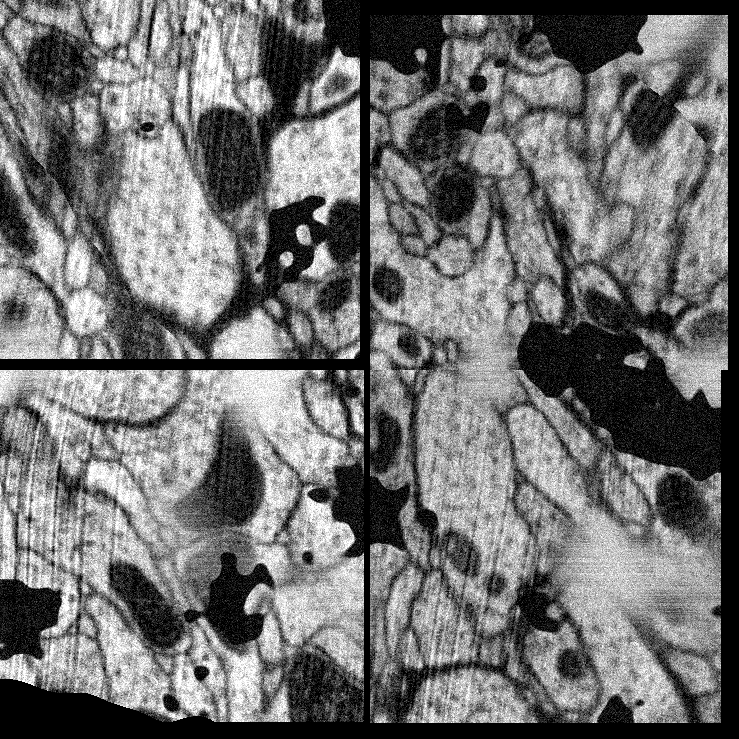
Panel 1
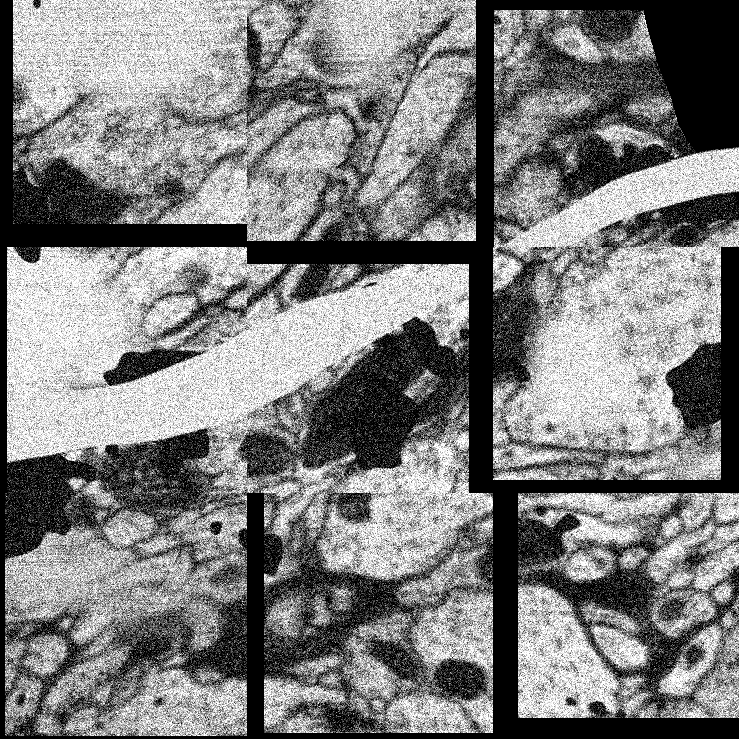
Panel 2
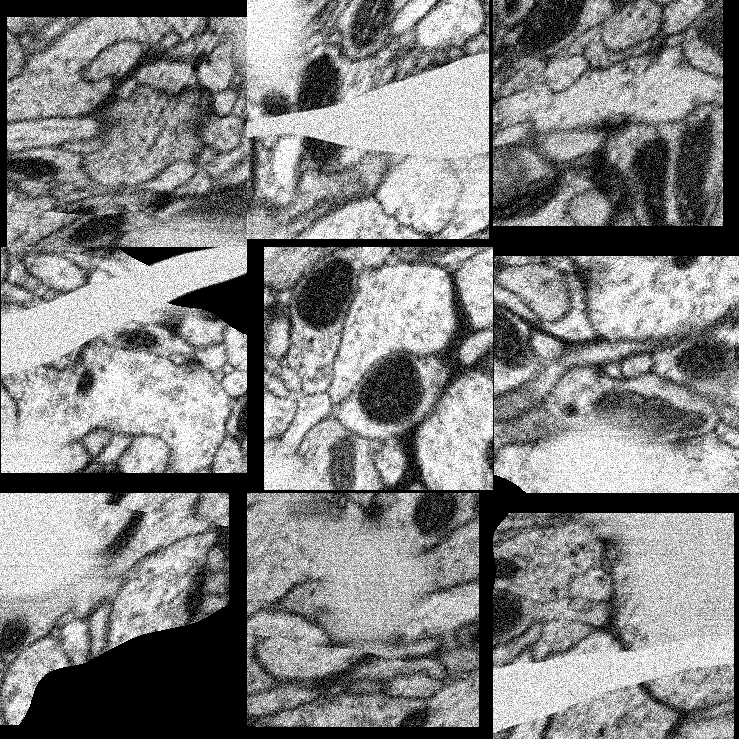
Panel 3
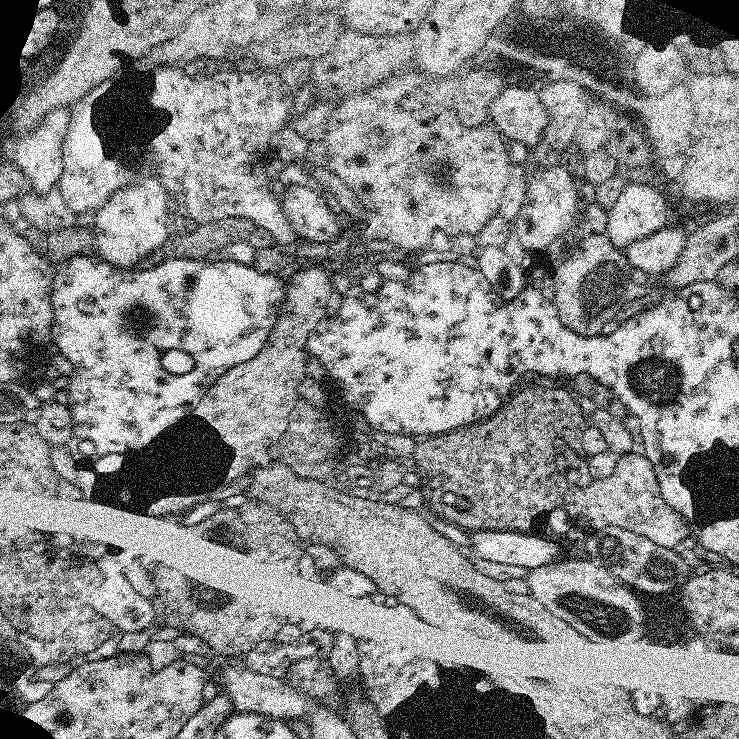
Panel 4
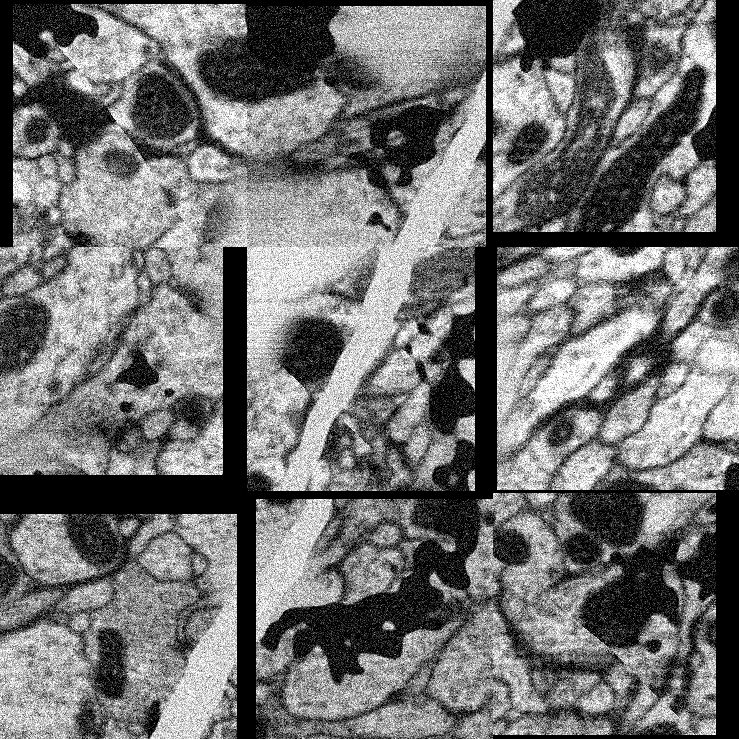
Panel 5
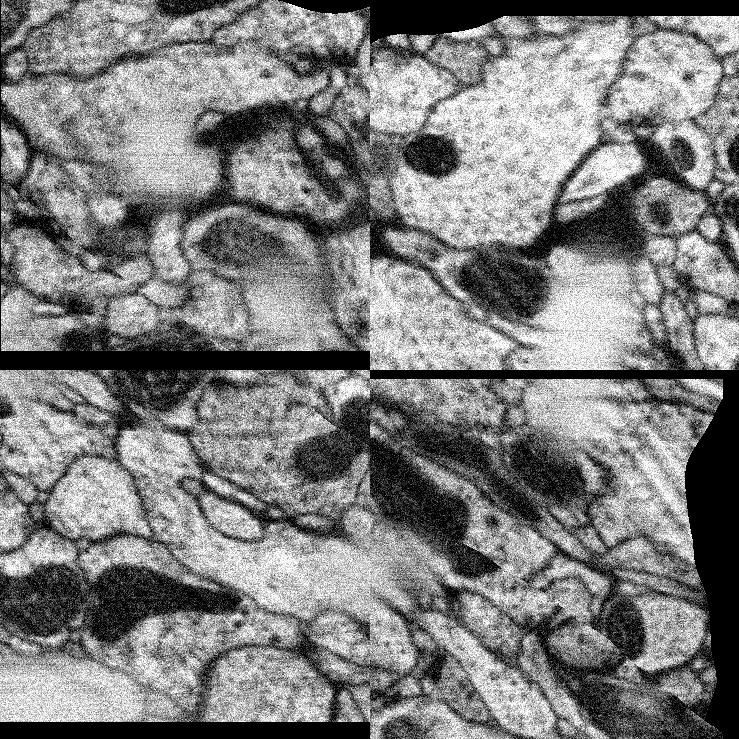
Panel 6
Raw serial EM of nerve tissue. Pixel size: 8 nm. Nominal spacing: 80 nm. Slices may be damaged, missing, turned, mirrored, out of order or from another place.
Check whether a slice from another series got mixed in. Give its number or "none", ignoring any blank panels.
4

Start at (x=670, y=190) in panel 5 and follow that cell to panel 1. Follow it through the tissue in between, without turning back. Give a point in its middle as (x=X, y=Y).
(x=494, y=153)

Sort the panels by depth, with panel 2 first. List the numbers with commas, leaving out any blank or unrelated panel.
2, 6, 1, 3, 5

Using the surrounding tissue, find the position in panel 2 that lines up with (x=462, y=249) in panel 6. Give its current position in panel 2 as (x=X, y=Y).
(x=478, y=595)

